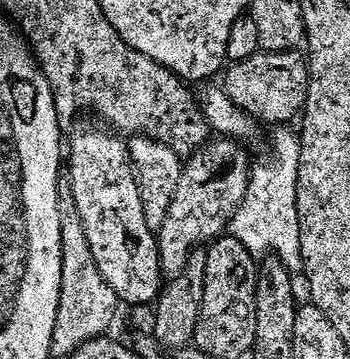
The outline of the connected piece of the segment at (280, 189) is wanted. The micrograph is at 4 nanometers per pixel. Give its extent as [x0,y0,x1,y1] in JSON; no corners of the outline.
[228,125,303,275]

